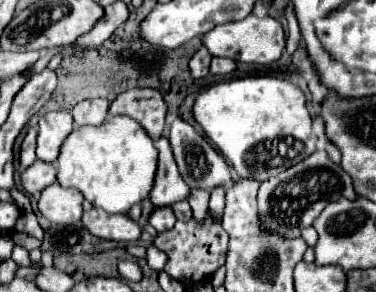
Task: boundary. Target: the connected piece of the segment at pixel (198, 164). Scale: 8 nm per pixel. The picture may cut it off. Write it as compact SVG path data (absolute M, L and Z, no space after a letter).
M175 118L173 126L171 126L171 132L169 132L169 142L171 142L171 148L173 148L173 156L177 160L179 172L191 188L211 190L215 186L231 186L229 164L221 158L221 154L189 122L185 122L181 118Z

